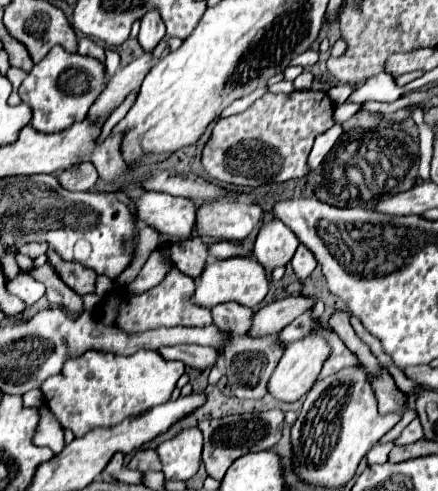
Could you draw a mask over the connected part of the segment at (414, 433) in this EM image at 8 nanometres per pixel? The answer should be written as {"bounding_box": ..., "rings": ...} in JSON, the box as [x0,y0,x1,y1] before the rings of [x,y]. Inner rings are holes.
{"bounding_box":[396,420,422,446],"rings":[[[412,420],[404,430],[402,434],[396,438],[396,444],[398,446],[406,446],[410,442],[416,442],[422,438],[422,426],[420,426],[420,420]]]}

